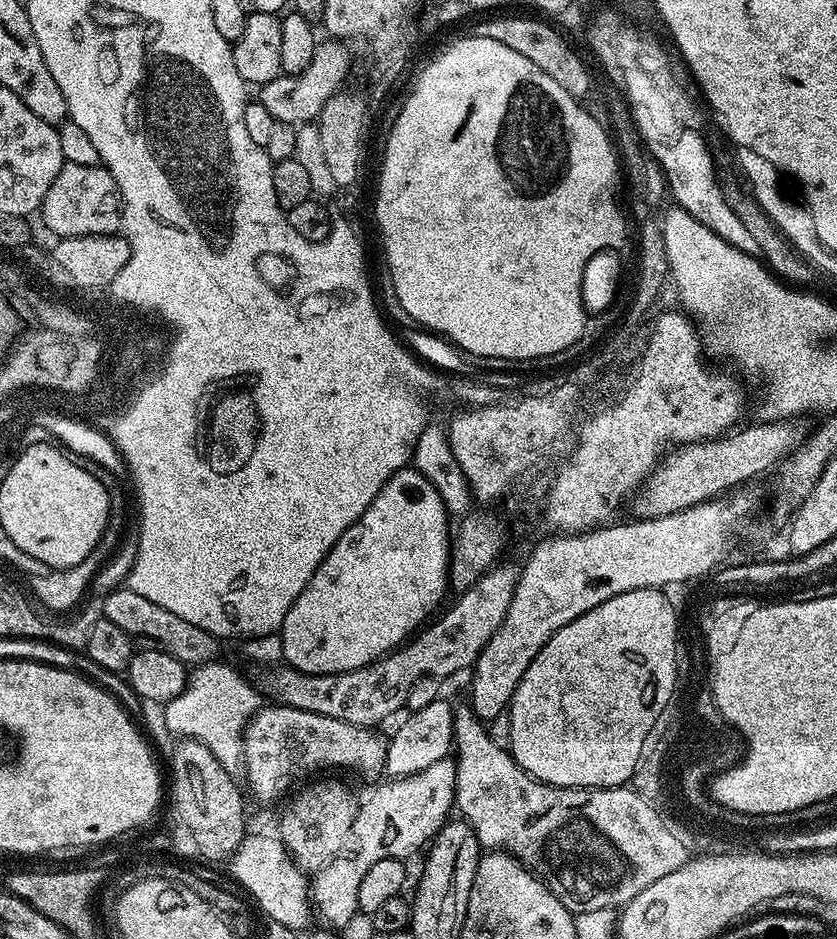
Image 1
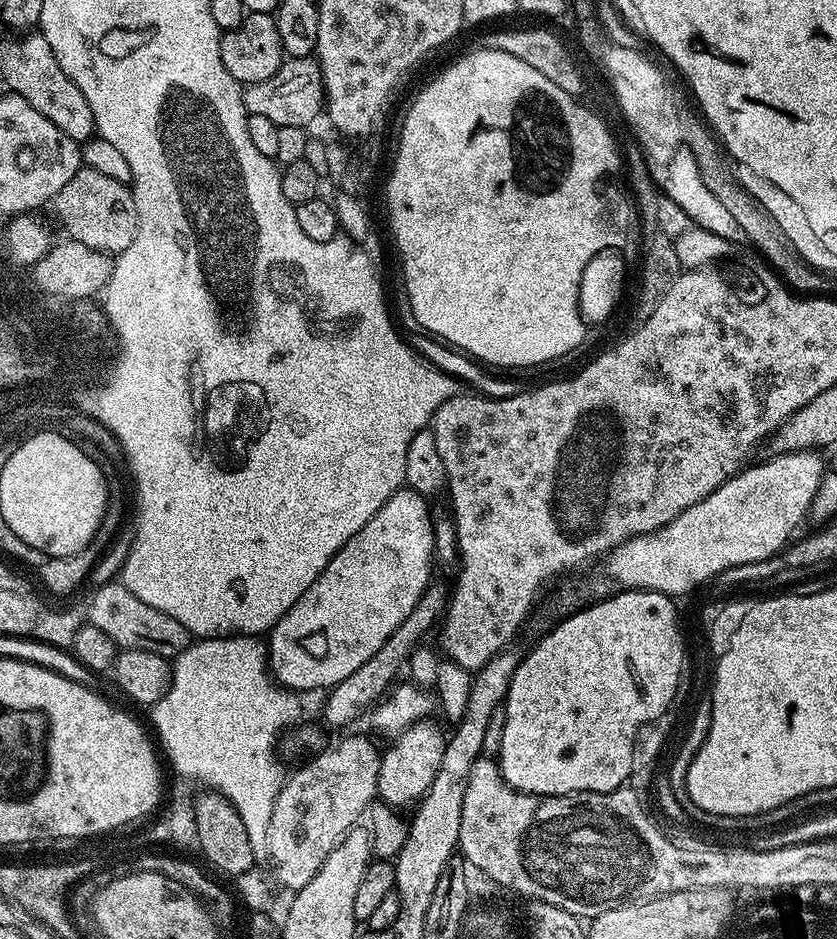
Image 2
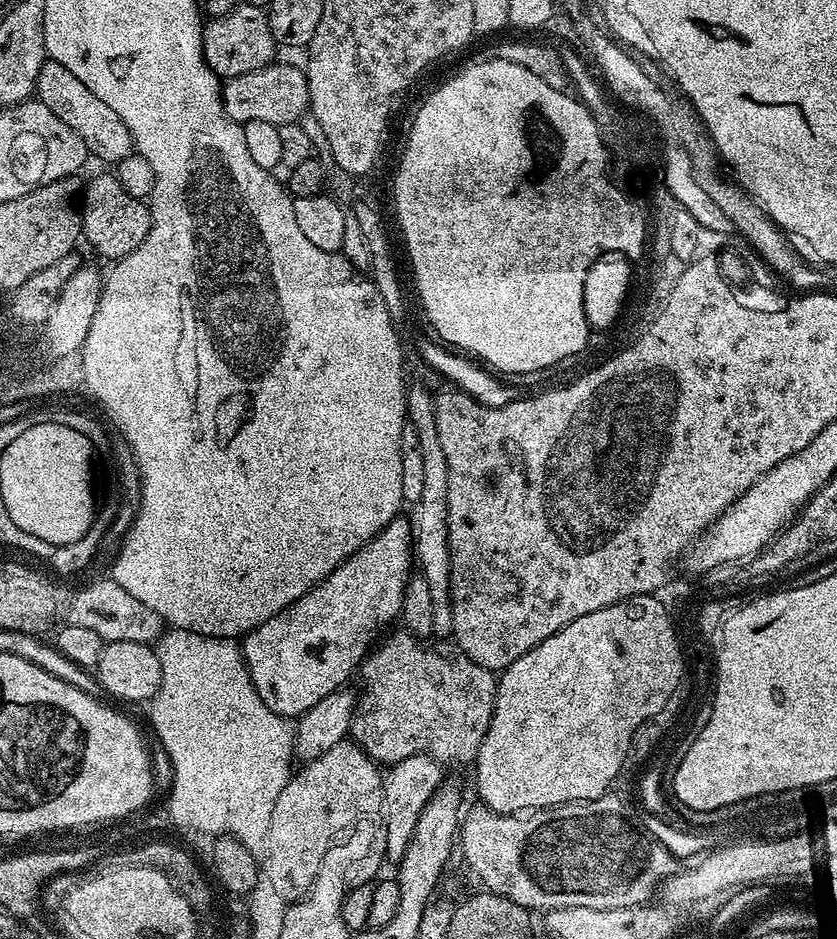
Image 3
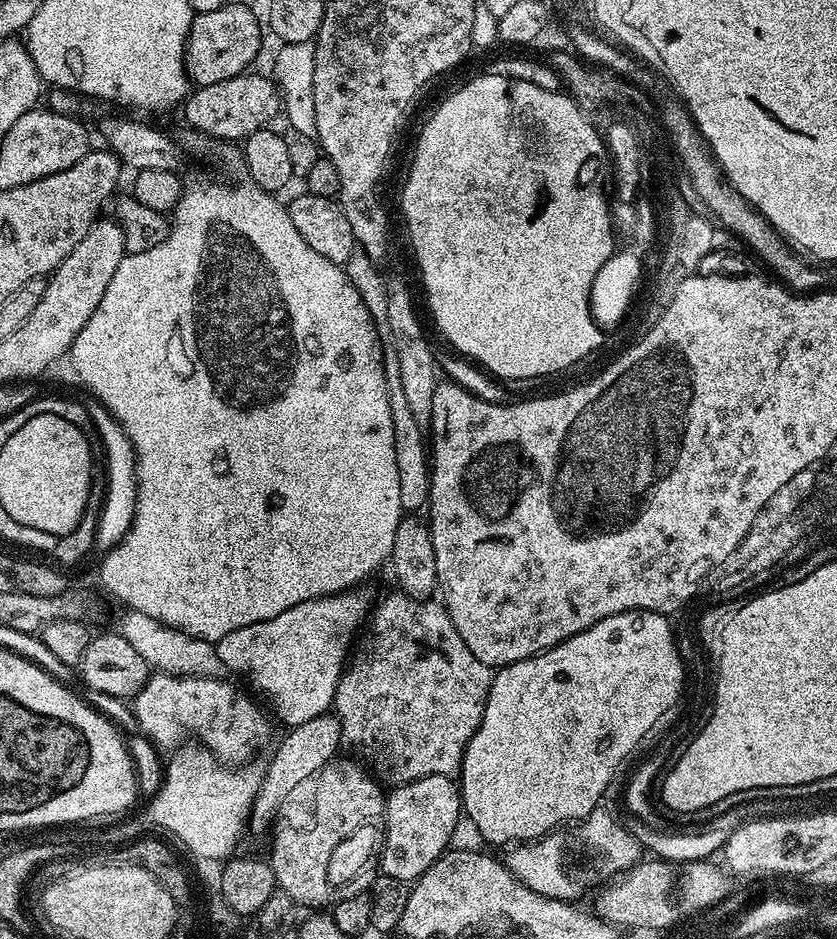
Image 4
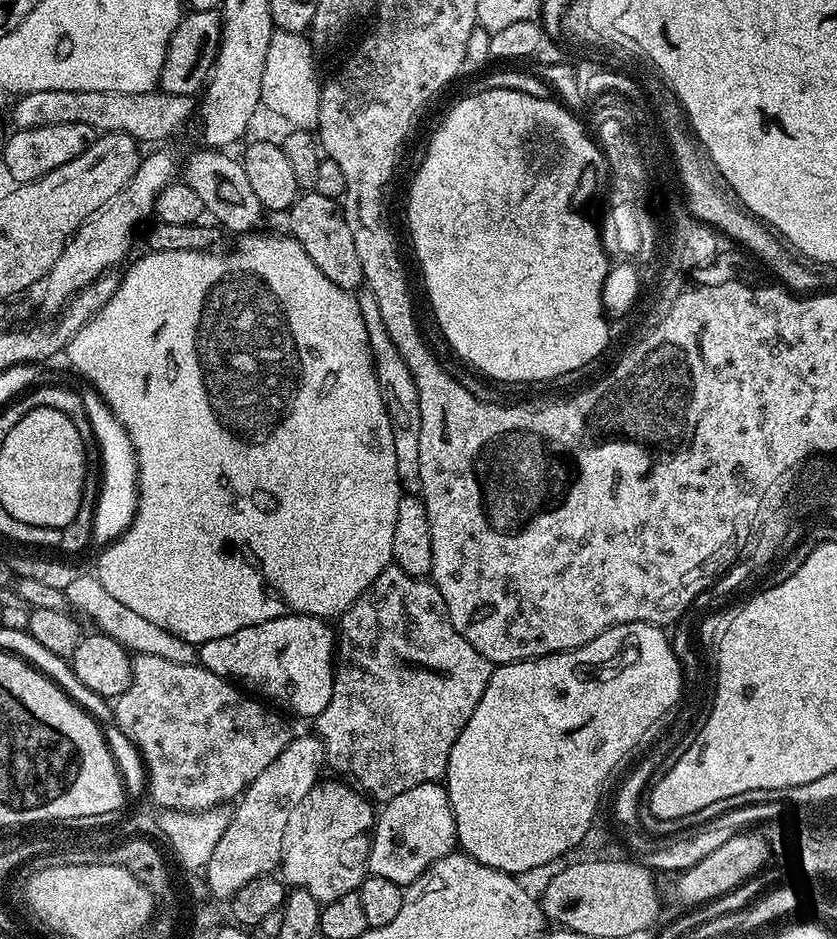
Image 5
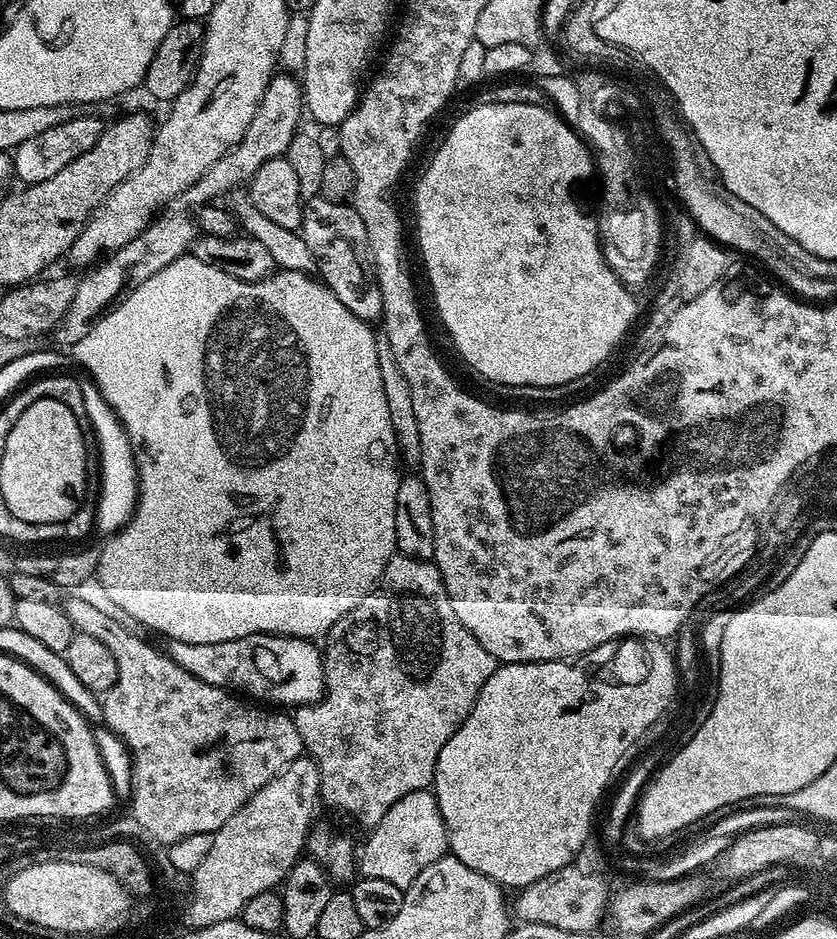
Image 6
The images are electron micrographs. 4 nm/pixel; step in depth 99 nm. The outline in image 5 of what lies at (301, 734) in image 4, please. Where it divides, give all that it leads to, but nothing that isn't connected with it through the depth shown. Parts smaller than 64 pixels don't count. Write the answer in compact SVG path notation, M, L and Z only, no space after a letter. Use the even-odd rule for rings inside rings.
M293 735L286 750L250 782L242 795L235 801L228 817L228 825L222 838L214 846L214 852L206 867L209 890L217 901L228 902L246 882L257 880L260 876L275 873L281 867L283 858L283 834L290 812L308 794L321 779L320 767L326 764L324 744L319 736Z

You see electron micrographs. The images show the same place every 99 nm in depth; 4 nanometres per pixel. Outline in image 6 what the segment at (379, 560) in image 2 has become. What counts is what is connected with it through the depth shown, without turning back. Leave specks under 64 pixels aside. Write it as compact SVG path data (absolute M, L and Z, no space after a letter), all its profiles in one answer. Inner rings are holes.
M250 634L230 642L187 644L173 640L167 646L168 657L182 670L194 674L194 678L202 678L210 686L235 690L245 697L253 696L248 698L268 706L314 704L324 695L324 658L321 649L310 640Z

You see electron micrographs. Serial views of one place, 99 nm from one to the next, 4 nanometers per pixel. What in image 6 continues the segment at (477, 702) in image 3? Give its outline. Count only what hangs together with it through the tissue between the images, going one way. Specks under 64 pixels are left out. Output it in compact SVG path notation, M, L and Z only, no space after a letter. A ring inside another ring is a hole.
M393 554L390 562L386 562L386 570L382 570L380 580L350 614L346 614L331 628L322 644L324 658L324 695L314 704L297 707L294 712L296 729L304 743L304 752L312 757L320 771L320 800L328 808L336 807L338 811L353 816L364 830L370 830L382 822L386 810L398 802L398 798L406 798L406 794L423 792L433 787L436 779L436 763L438 754L442 754L442 746L450 742L450 738L466 722L482 686L496 673L498 662L466 626L454 614L454 606L450 606L450 594L446 594L446 586L442 582L442 574L432 560L419 560L409 556Z

